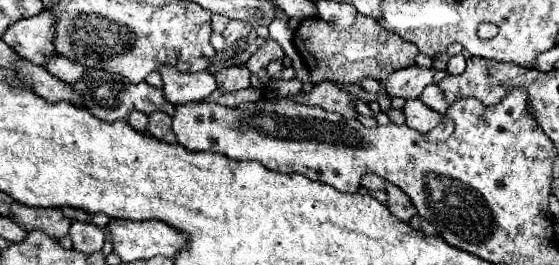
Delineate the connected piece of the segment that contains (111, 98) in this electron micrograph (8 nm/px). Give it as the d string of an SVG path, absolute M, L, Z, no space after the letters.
M88 69L88 75L84 75L84 79L80 79L80 83L74 83L72 89L76 93L80 93L80 97L84 99L84 105L88 109L92 109L92 113L98 119L102 119L102 121L126 119L132 109L142 111L146 115L150 115L154 111L164 111L168 115L174 113L174 105L164 99L162 89L156 89L156 87L148 85L146 81L142 81L142 83L136 85L136 83L130 83L128 79L116 75L116 73L106 73L102 69Z

